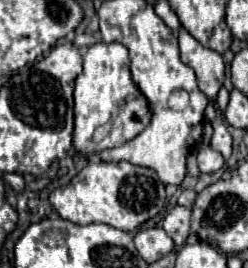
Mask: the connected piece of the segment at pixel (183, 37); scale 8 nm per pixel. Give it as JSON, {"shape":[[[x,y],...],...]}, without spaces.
{"shape":[[[184,28],[178,34],[178,44],[180,44],[182,62],[186,62],[196,72],[198,88],[208,98],[206,120],[212,122],[216,118],[214,100],[218,96],[218,90],[224,84],[224,62],[222,62],[222,56],[218,52],[206,48],[206,46],[202,46]]]}

